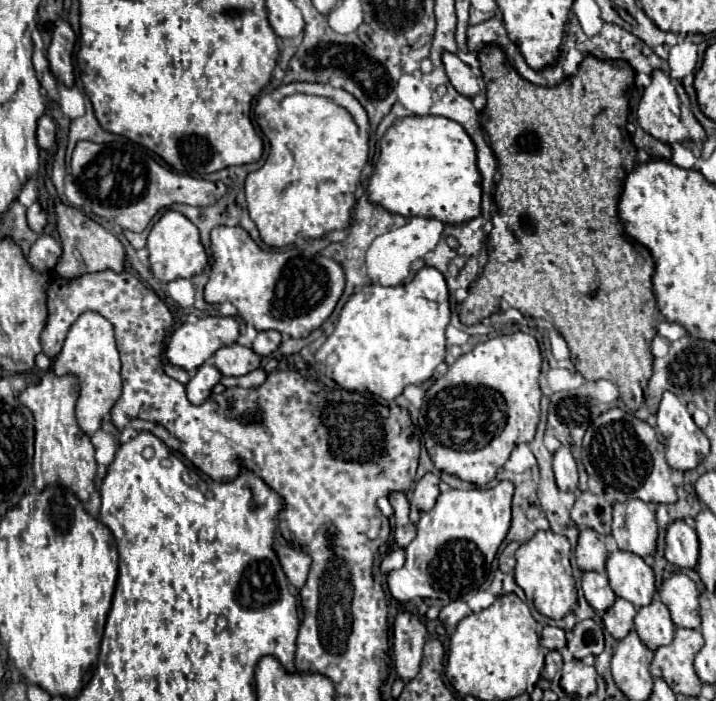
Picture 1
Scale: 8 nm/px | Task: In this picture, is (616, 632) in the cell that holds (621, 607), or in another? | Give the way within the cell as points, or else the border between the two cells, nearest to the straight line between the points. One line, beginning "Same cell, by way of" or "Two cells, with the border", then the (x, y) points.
Same cell, by way of (624, 621)

